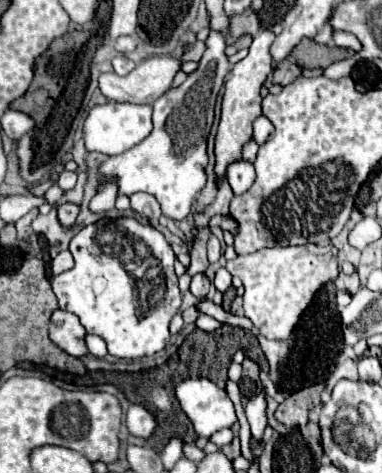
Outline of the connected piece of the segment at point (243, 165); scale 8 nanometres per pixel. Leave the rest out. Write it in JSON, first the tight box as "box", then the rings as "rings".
{"box":[226,161,256,195],"rings":[[[248,161],[232,163],[232,165],[228,167],[226,179],[228,179],[234,195],[242,195],[242,193],[246,193],[246,191],[252,187],[252,183],[254,183],[254,179],[256,179],[254,165],[248,163]]]}

